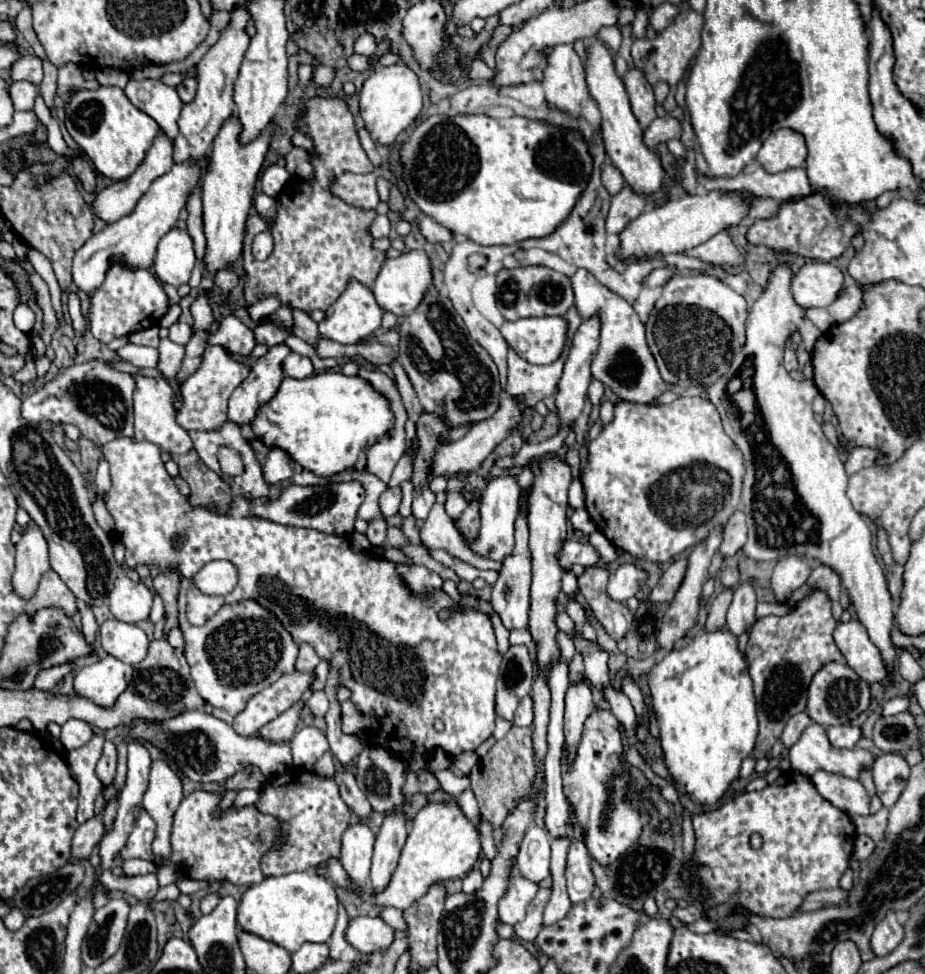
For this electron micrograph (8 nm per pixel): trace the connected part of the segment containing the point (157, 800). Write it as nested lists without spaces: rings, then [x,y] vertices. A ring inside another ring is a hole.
[[[153,761],[149,789],[145,791],[143,807],[157,821],[155,839],[151,843],[155,857],[161,857],[161,859],[171,857],[169,837],[173,827],[173,815],[181,799],[183,799],[183,793],[181,793],[179,775],[165,761]]]

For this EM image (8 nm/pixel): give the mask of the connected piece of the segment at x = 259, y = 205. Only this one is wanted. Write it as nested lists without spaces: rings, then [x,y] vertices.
[[[259,193],[254,197],[254,206],[261,217],[273,217],[275,215],[275,199],[267,197],[265,193]]]

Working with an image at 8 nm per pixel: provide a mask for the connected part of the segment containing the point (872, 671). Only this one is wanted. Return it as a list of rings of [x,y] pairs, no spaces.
[[[857,621],[839,623],[833,631],[833,639],[843,653],[847,665],[861,675],[867,683],[883,681],[885,679],[885,663],[881,659],[879,649],[871,643],[867,629]]]

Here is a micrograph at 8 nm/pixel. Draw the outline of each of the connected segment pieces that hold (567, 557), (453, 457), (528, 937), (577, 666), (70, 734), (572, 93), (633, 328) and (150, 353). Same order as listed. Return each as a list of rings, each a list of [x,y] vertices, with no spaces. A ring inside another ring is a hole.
[[[565,541],[563,549],[557,555],[557,561],[559,561],[561,569],[569,571],[571,565],[575,565],[575,563],[585,565],[585,567],[597,565],[599,557],[597,557],[595,549],[587,541]]]
[[[505,395],[501,407],[493,413],[493,417],[475,423],[463,439],[453,441],[453,443],[447,443],[447,445],[443,445],[443,447],[437,449],[437,455],[435,455],[433,467],[431,467],[431,469],[433,469],[433,475],[445,475],[445,477],[449,477],[449,475],[453,475],[453,473],[457,473],[457,471],[471,473],[473,469],[477,469],[477,467],[489,457],[489,453],[491,453],[491,451],[511,433],[511,429],[519,423],[519,413],[521,413],[521,409],[523,409],[523,405],[517,403],[515,397]]]
[[[539,889],[535,899],[527,907],[527,917],[513,927],[515,929],[515,933],[513,933],[515,943],[525,945],[527,941],[535,941],[535,937],[543,925],[543,907],[545,907],[547,899],[549,899],[549,889]]]
[[[575,655],[575,657],[571,659],[571,663],[569,663],[569,679],[571,679],[573,685],[579,683],[579,681],[583,681],[583,663],[581,663],[581,655]]]
[[[69,719],[63,727],[61,727],[61,743],[65,745],[67,751],[71,749],[79,749],[83,745],[87,745],[93,737],[93,729],[89,723],[81,721],[81,719]]]
[[[555,45],[547,57],[547,67],[541,81],[547,97],[547,105],[557,111],[565,111],[571,117],[581,117],[581,103],[587,99],[585,71],[573,45]]]
[[[585,269],[575,271],[575,275],[571,277],[571,287],[575,293],[575,307],[579,309],[579,315],[587,319],[595,313],[601,319],[601,343],[591,365],[593,377],[609,387],[621,401],[651,403],[665,391],[665,381],[661,379],[655,359],[647,347],[645,327],[639,321],[635,309],[617,293],[597,283],[597,279],[593,279],[593,275]]]
[[[129,343],[117,349],[117,355],[135,367],[155,367],[157,365],[157,351],[153,347],[139,347],[139,345]]]

